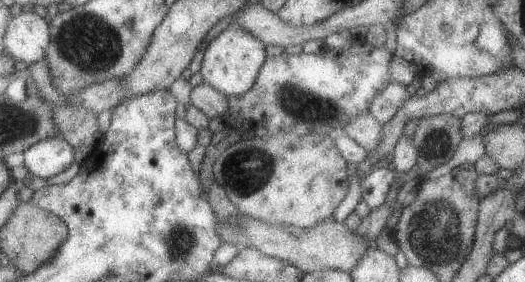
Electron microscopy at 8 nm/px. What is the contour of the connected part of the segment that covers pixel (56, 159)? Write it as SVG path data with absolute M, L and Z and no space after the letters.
M61 135L36 143L24 155L30 175L45 180L69 169L78 157L75 147Z

